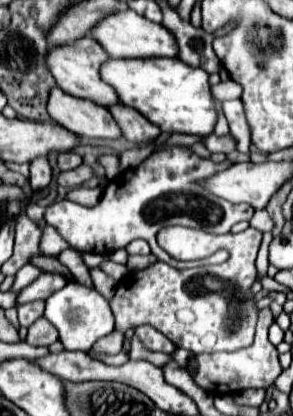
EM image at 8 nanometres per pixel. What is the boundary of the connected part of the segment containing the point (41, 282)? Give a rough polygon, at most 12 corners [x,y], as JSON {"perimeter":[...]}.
{"perimeter":[[41,273],[19,291],[17,307],[45,301],[67,285],[57,273]]}

